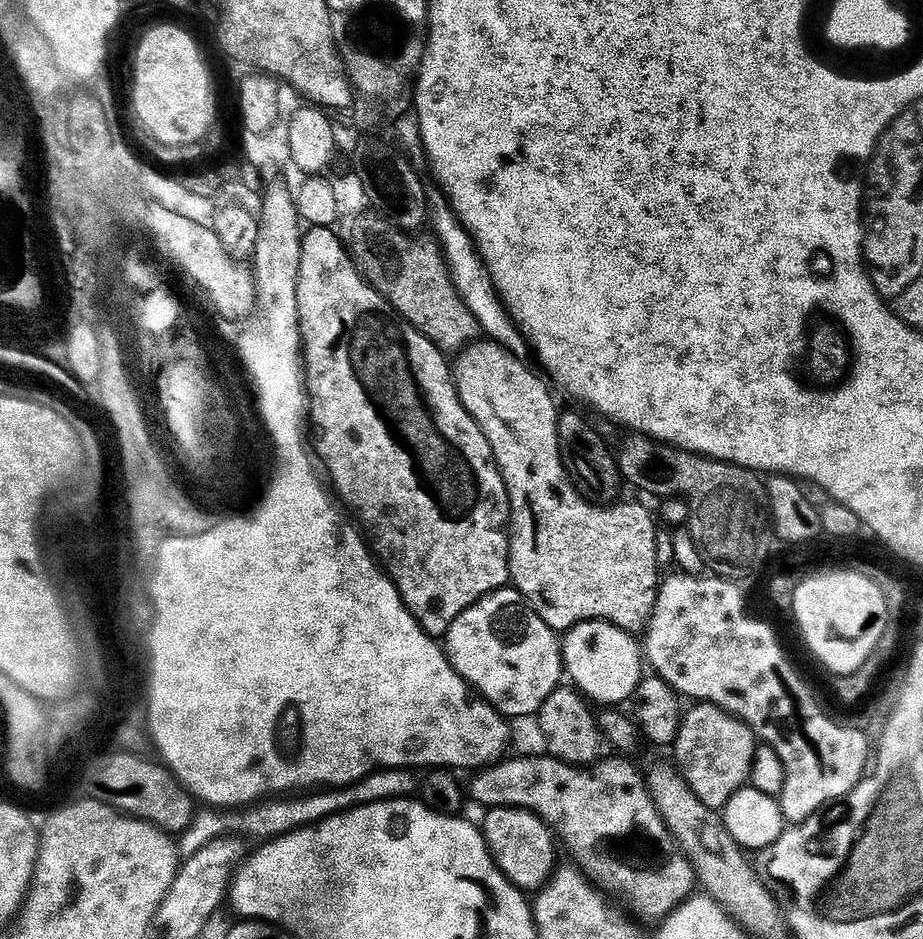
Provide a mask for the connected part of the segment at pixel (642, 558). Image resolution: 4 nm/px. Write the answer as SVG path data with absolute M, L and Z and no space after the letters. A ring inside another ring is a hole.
M487 338L464 349L454 360L460 401L478 422L482 434L486 434L508 487L511 583L557 634L567 632L584 620L597 618L610 620L626 632L639 633L647 625L656 601L657 521L652 521L651 514L640 504L612 504L609 508L588 504L560 452L556 404L547 386L524 363L521 357Z

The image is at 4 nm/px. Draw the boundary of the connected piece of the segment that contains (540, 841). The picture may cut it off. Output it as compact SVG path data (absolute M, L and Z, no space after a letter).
M503 806L491 809L487 814L489 816L482 823L482 831L496 867L521 890L534 890L543 885L554 870L552 862L556 854L549 825L526 808Z

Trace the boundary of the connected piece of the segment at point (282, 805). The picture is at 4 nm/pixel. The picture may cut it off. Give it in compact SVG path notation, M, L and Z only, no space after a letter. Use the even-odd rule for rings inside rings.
M383 769L371 773L357 784L347 785L342 789L324 790L321 791L324 792L322 794L318 794L319 792L308 794L305 795L308 796L306 798L298 798L299 796L276 798L234 813L204 810L202 814L197 813L184 832L179 835L176 844L177 851L181 857L187 858L196 854L211 840L221 839L228 835L247 836L248 834L258 838L257 840L275 839L277 836L295 832L299 828L320 823L326 817L346 812L358 805L408 798L418 788L418 782L413 776L415 775L407 769Z

